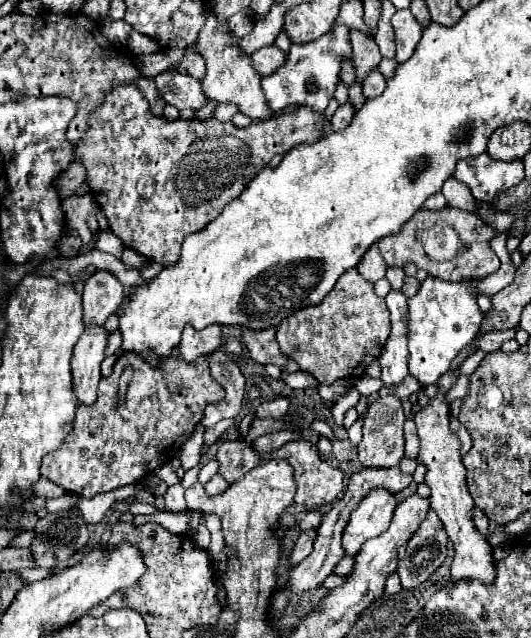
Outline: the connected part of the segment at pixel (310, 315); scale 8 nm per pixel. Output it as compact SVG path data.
M357 269L347 271L319 305L299 309L283 319L277 329L277 343L299 369L313 373L323 385L337 379L361 377L365 367L381 355L385 339L389 337L389 311L385 301L375 295L373 285L363 281Z

